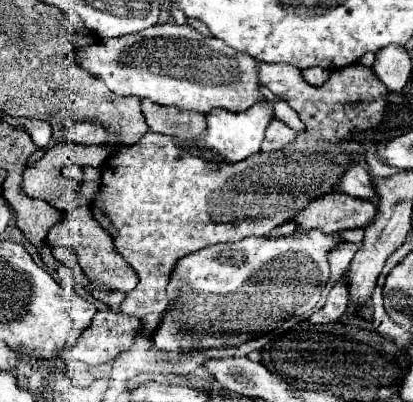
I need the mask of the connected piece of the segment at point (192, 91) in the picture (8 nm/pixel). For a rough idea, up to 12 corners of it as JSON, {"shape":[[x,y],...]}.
{"shape":[[183,24],[101,38],[119,96],[209,114],[261,96],[257,60]]}

